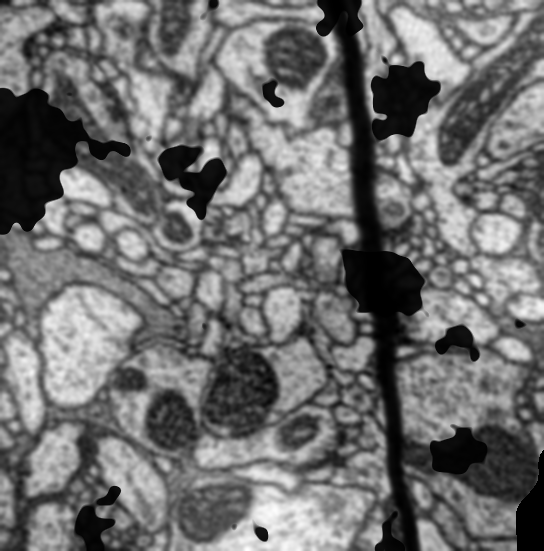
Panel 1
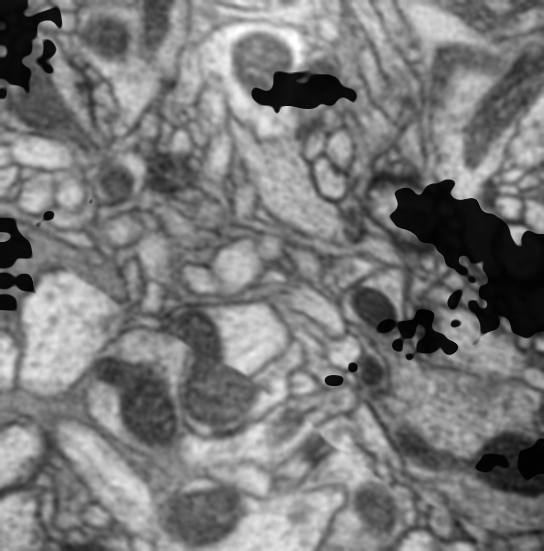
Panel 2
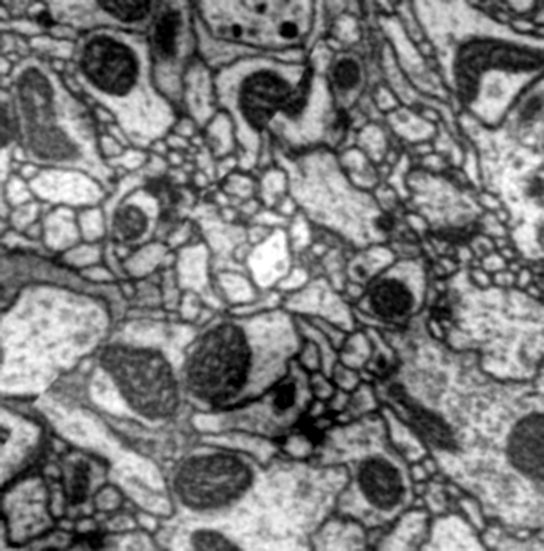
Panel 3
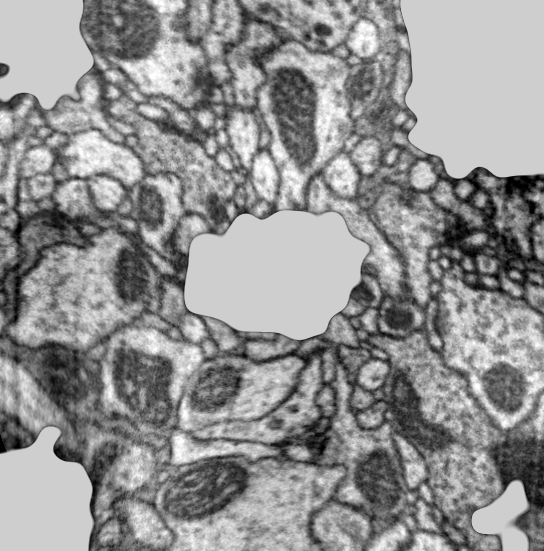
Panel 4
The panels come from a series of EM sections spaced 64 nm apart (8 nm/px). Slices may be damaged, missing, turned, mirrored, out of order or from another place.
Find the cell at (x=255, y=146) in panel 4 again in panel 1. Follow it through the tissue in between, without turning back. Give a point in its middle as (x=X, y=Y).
(x=246, y=184)

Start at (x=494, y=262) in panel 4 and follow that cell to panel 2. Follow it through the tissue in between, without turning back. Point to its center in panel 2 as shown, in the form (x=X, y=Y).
(x=456, y=280)

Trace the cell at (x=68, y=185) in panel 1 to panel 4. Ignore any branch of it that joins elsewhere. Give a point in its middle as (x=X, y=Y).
(x=92, y=153)

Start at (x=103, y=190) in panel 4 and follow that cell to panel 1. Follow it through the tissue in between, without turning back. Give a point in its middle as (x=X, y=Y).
(x=132, y=245)

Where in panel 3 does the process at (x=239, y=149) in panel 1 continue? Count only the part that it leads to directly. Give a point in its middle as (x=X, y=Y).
(x=220, y=132)

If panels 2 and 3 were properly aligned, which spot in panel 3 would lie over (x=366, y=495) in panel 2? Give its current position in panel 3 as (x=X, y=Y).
(x=367, y=476)

